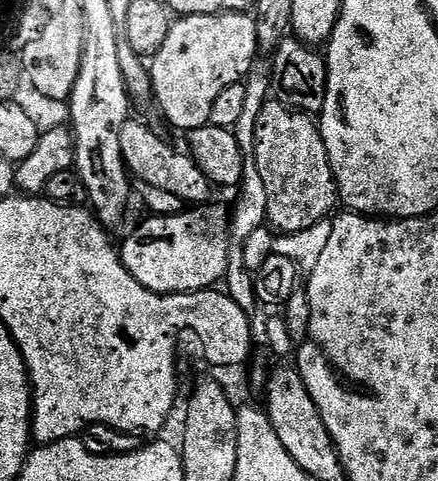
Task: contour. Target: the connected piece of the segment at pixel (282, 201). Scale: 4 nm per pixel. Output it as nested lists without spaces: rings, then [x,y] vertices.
[[[277,99],[267,100],[255,125],[255,161],[267,193],[267,221],[278,234],[303,231],[303,227],[326,220],[334,212],[333,204],[339,201],[337,180],[323,143],[320,124],[310,114],[291,109]]]

